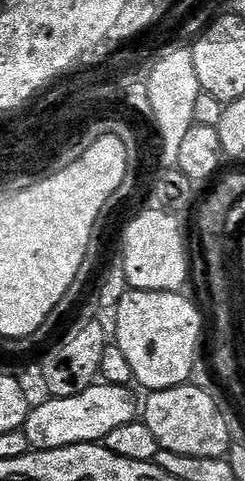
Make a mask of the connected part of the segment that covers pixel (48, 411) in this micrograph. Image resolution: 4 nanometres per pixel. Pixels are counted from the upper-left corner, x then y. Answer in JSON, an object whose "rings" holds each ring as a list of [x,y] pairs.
{"rings":[[[92,384],[82,394],[74,394],[74,398],[48,398],[45,404],[31,409],[24,419],[22,436],[28,439],[28,448],[38,452],[49,452],[75,444],[94,444],[102,442],[110,430],[117,426],[126,426],[137,419],[138,400],[128,393],[123,384]]]}

